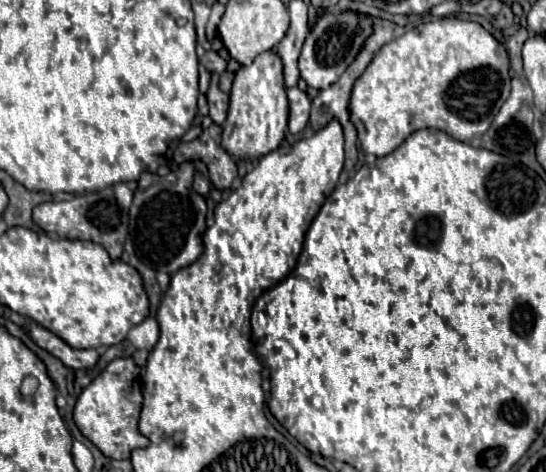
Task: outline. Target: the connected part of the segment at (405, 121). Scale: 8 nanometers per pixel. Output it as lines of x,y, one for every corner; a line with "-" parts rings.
448,16
448,18
436,20
436,22
420,24
412,30
408,30
406,34
402,34
400,38
382,46
382,50
372,60
372,64
364,70
362,78
358,78
358,82
354,82
354,94
350,98
350,120
354,122
354,126
358,130
358,138
360,138
360,146
364,150
364,154
374,154
374,156
380,158
380,156
386,156
392,150
396,150
412,132
416,132
420,128
436,128
436,130
442,130
442,132
450,134
452,138
456,138
460,142
472,142
474,138
480,138
490,128
494,116
498,114
500,106
506,102
508,94
510,94
510,76
508,76
508,54
506,54
504,46
488,30
484,30
480,24

